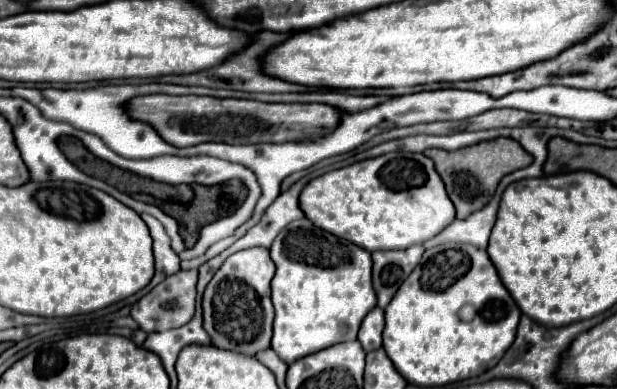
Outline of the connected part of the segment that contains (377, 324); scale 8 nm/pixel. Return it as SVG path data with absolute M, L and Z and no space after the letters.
M375 307L361 323L361 329L359 329L359 343L363 345L363 349L369 353L369 351L375 351L381 347L381 333L385 329L385 317L383 317L383 309Z

